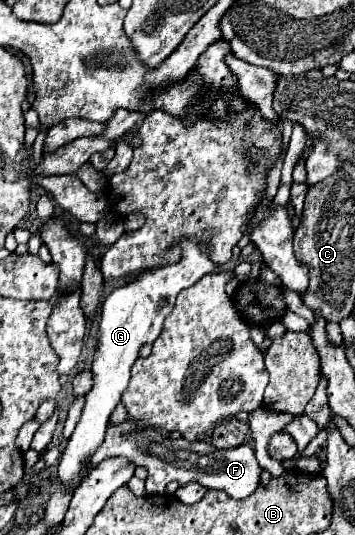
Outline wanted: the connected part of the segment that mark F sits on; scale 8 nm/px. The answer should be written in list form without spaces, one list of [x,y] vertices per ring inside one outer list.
[[[126,419],[120,425],[108,425],[106,439],[102,443],[102,449],[98,449],[90,463],[96,467],[108,457],[124,457],[136,467],[148,469],[146,477],[146,491],[148,493],[164,493],[164,487],[170,481],[178,481],[178,485],[186,485],[190,481],[198,481],[200,485],[208,489],[220,489],[226,491],[234,499],[246,499],[258,489],[262,469],[254,457],[254,451],[250,445],[240,445],[234,449],[216,449],[210,443],[194,441],[186,443],[186,439],[170,439],[164,437],[158,429],[142,425],[138,421]]]

